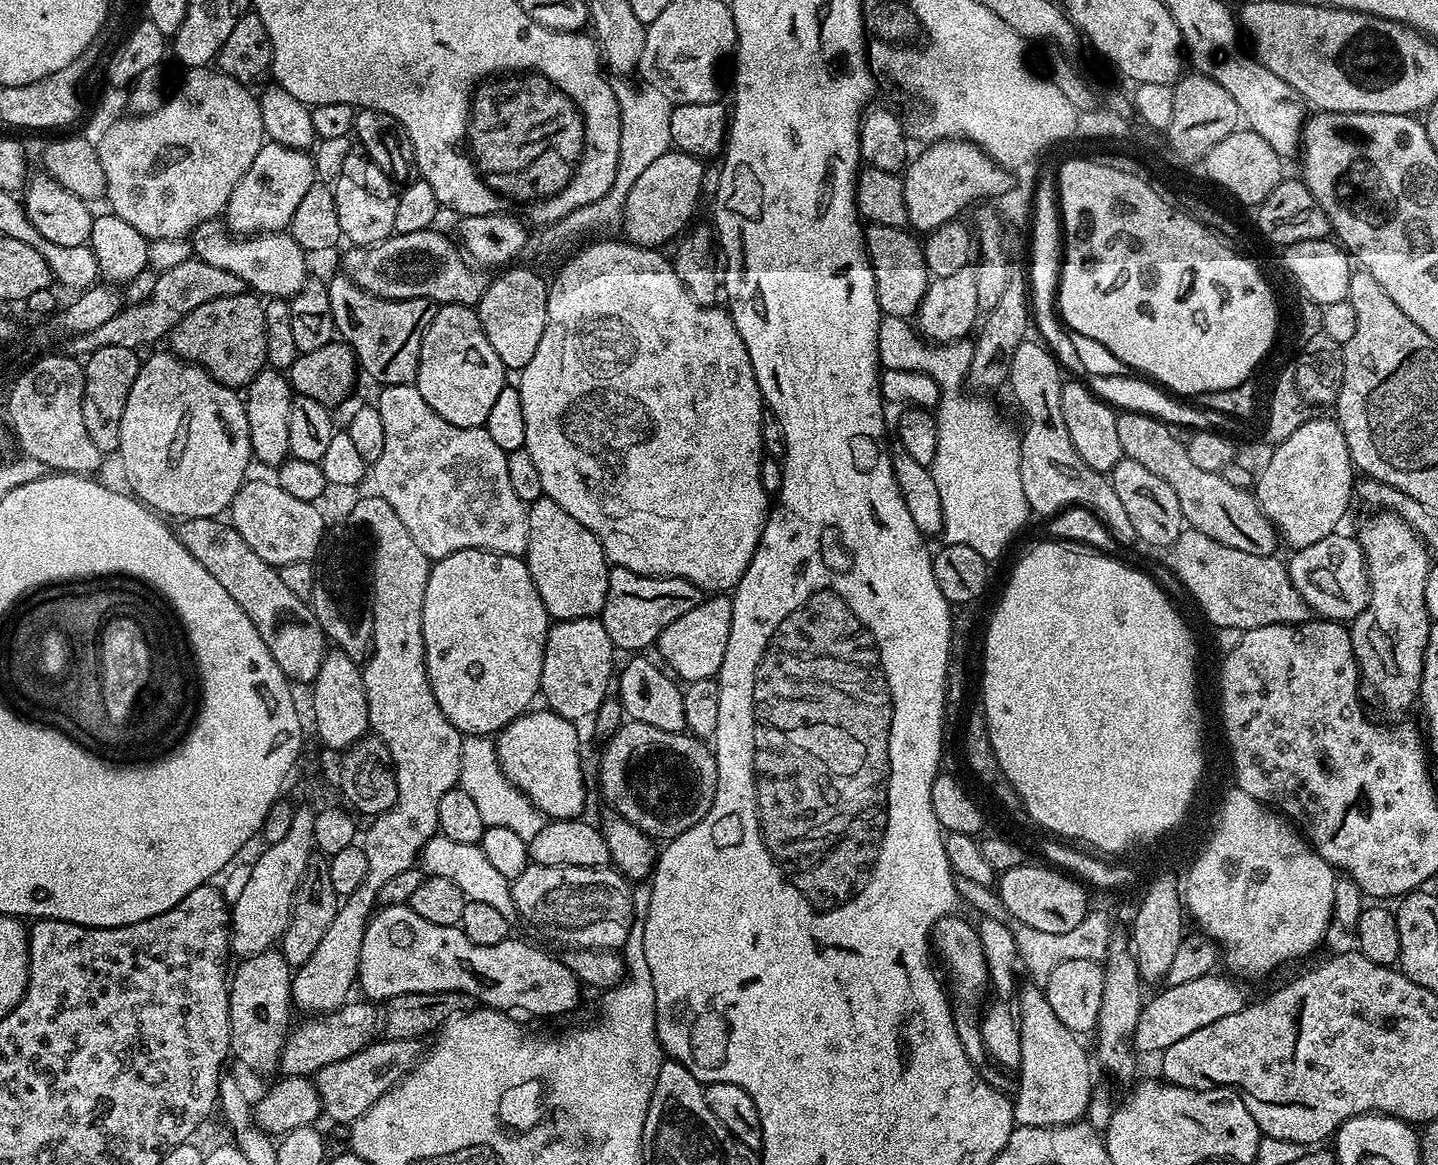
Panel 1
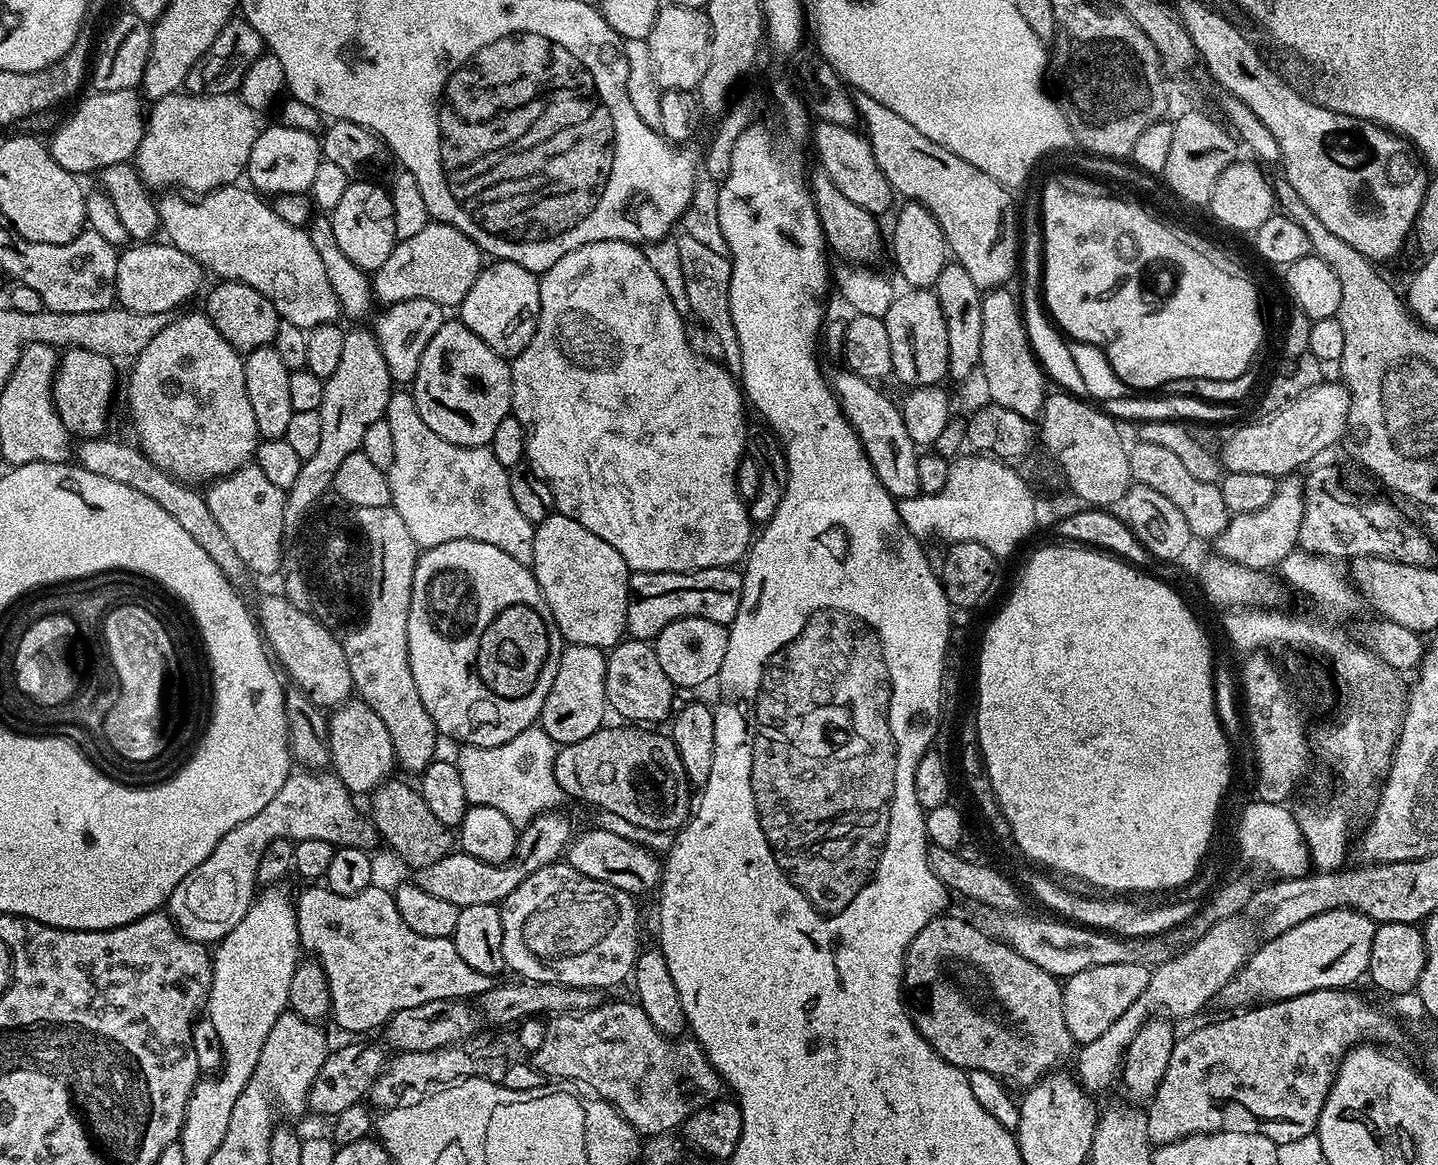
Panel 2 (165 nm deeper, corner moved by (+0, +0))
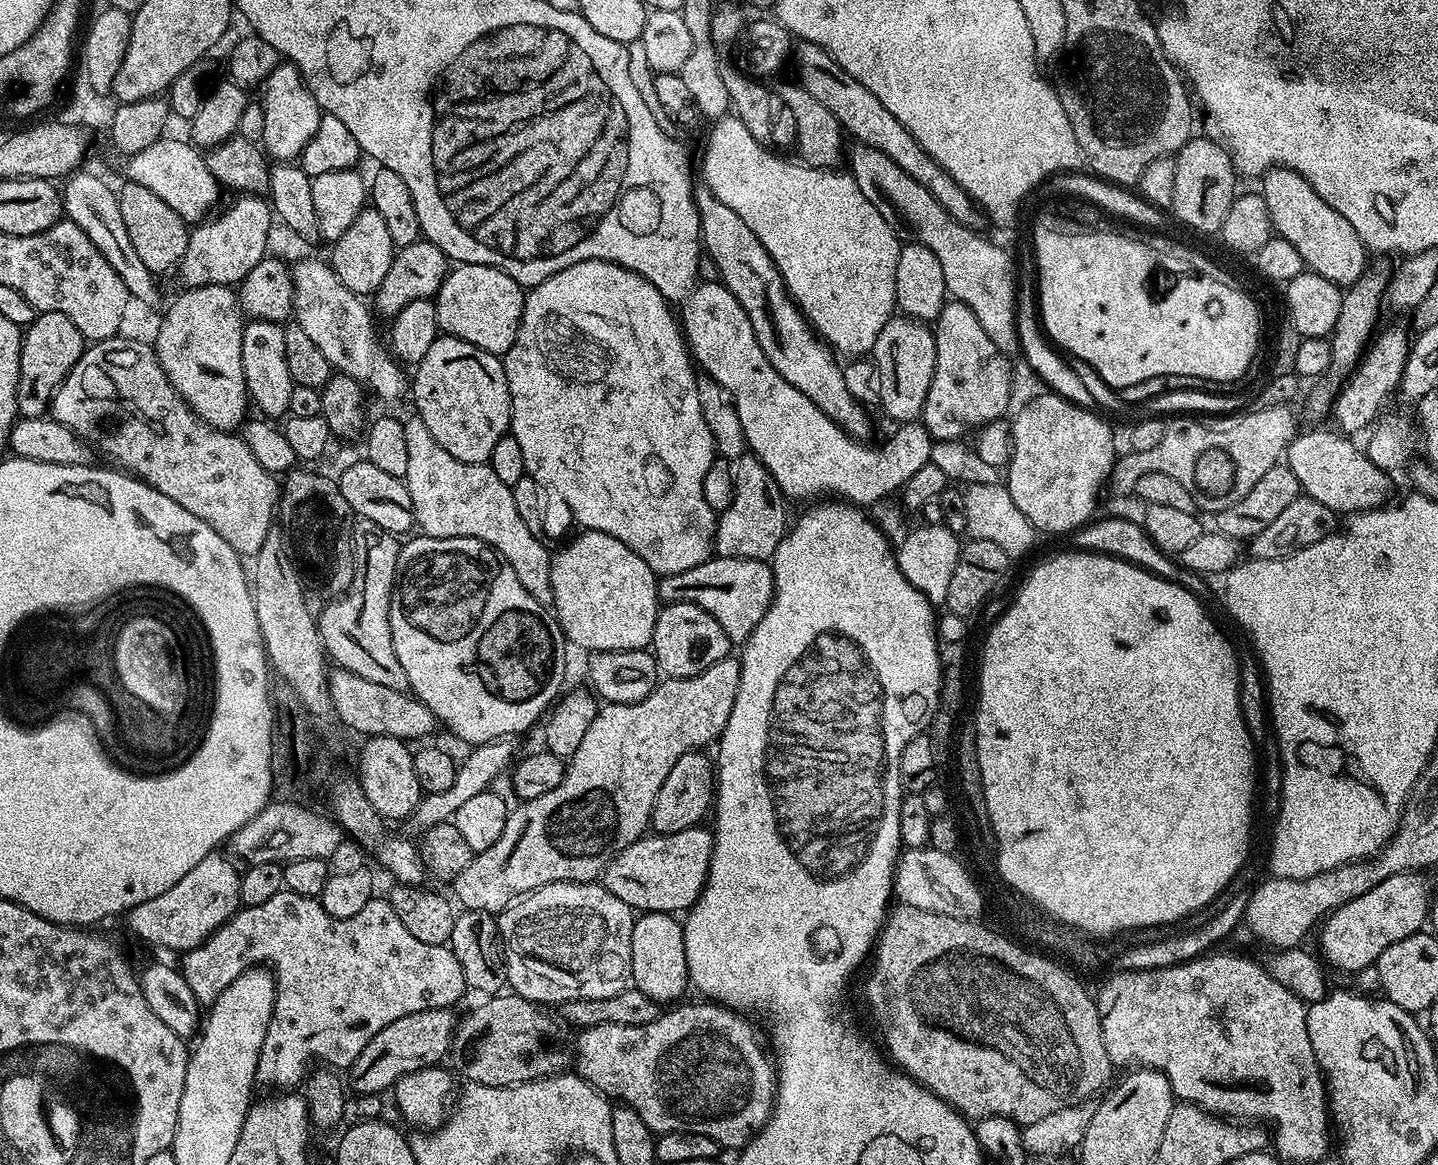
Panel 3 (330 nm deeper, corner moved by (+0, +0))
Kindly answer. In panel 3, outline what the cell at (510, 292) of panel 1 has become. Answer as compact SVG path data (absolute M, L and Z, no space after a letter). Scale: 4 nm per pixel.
M457 263L444 277L434 303L440 332L457 336L490 354L503 357L514 346L524 313L525 289L500 268Z

